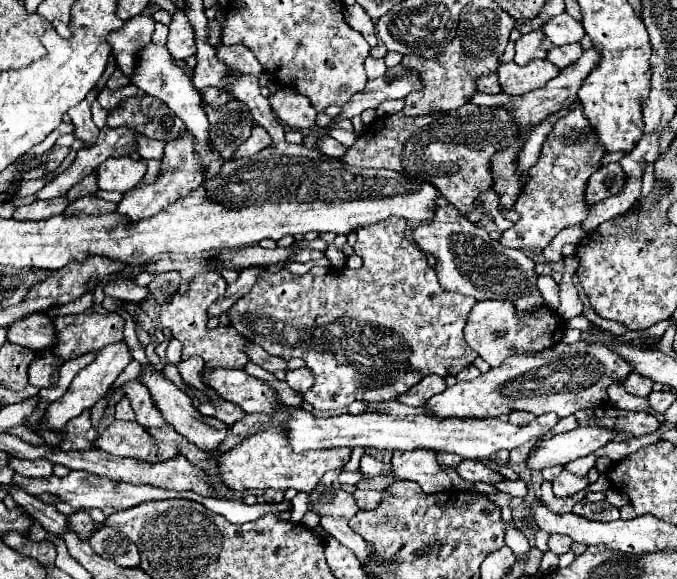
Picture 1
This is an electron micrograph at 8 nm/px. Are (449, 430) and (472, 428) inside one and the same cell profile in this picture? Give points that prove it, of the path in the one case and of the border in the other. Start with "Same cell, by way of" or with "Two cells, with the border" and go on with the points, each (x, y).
Same cell, by way of (455, 435)

